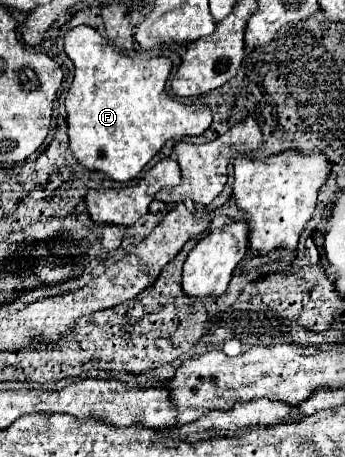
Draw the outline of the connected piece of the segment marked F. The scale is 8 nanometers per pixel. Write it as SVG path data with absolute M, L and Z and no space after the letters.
M77 26L65 36L65 52L75 64L75 78L65 98L67 136L73 156L87 170L107 174L115 182L129 182L139 176L145 164L163 148L167 140L199 136L211 126L211 110L207 106L185 106L171 100L165 92L165 82L171 72L169 58L133 60L115 52L109 42L91 26Z

